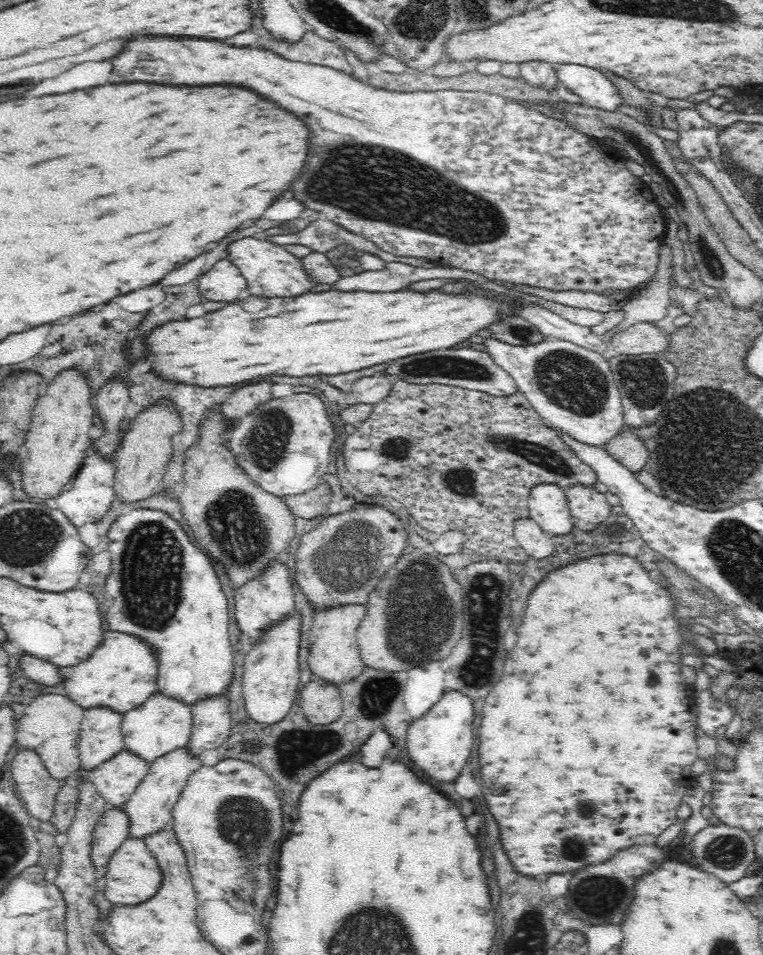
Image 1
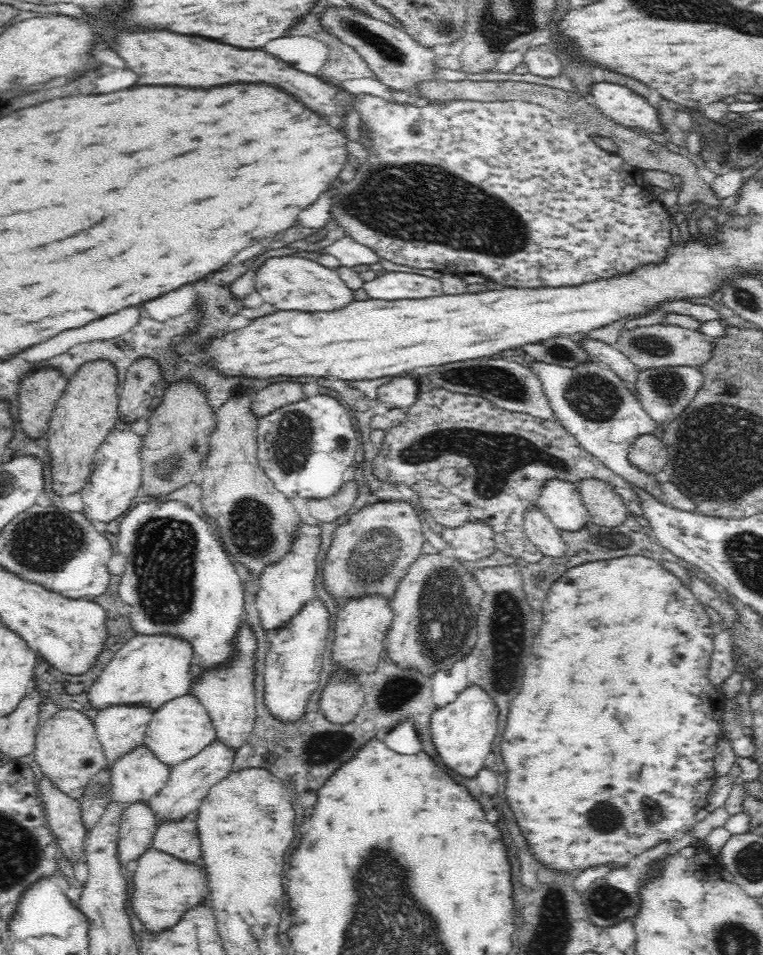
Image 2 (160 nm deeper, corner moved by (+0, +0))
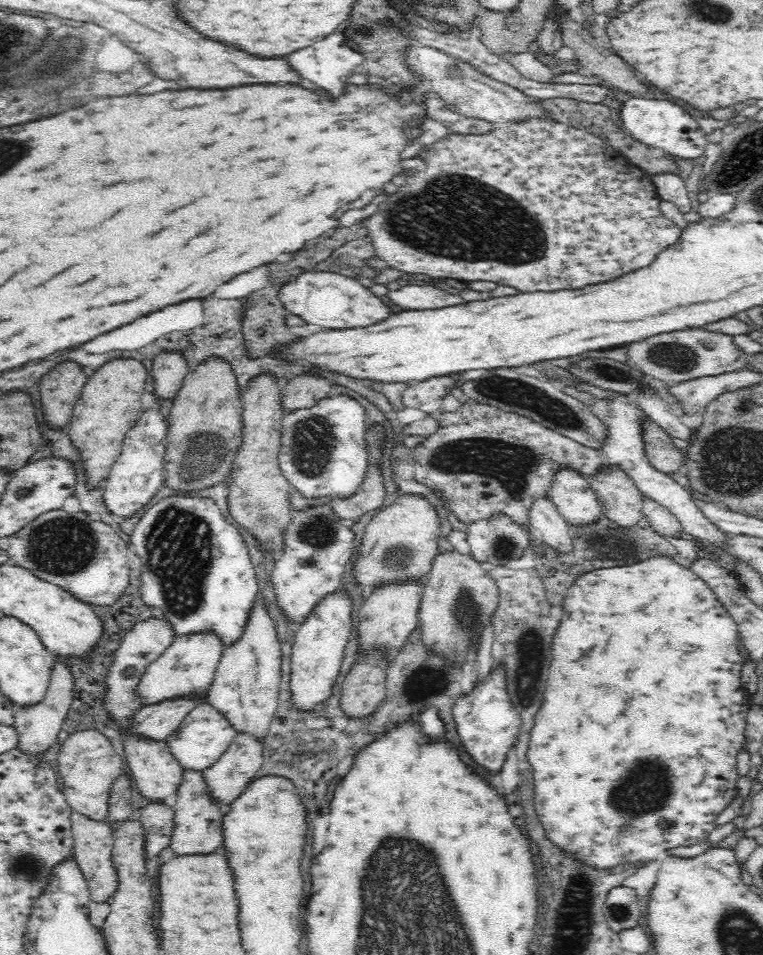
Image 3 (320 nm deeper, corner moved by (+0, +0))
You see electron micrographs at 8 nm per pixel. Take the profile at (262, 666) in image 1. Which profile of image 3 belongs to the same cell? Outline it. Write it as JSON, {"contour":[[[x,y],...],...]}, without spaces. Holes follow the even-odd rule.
{"contour":[[[346,591],[326,595],[306,615],[303,623],[294,630],[294,640],[288,652],[288,690],[290,702],[298,710],[310,710],[314,702],[330,696],[332,684],[339,674],[346,644],[352,638],[354,628],[352,597]]]}

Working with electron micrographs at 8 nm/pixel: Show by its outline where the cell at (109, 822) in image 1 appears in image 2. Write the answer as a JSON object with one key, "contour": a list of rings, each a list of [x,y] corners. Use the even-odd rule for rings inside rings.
{"contour":[[[144,803],[124,805],[117,822],[115,855],[120,866],[133,861],[146,847],[151,846],[152,835],[160,824]]]}

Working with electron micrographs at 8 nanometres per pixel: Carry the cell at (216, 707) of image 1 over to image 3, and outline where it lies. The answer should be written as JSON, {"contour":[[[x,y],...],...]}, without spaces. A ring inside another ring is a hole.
{"contour":[[[257,600],[248,613],[240,639],[221,652],[204,697],[236,732],[262,740],[278,707],[282,654],[276,626],[264,602]]]}

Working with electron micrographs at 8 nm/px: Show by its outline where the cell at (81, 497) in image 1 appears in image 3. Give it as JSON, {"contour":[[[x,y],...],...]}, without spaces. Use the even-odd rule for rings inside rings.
{"contour":[[[159,409],[143,411],[124,433],[113,463],[99,484],[106,510],[119,521],[141,510],[162,488],[163,456],[165,451],[165,416]]]}

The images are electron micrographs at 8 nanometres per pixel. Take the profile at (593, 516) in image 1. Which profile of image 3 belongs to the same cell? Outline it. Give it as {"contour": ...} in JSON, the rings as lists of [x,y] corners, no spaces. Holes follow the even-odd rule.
{"contour":[[[606,466],[600,473],[594,474],[588,480],[590,489],[594,491],[595,498],[598,499],[598,505],[602,506],[603,516],[610,523],[614,523],[614,525],[622,528],[640,524],[643,519],[642,505],[644,496],[621,470]]]}

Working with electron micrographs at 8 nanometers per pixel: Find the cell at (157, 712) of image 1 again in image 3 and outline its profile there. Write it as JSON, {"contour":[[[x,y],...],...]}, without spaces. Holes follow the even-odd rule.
{"contour":[[[196,703],[180,719],[180,722],[163,741],[174,760],[186,770],[206,768],[228,748],[238,734],[230,723],[208,703]]]}

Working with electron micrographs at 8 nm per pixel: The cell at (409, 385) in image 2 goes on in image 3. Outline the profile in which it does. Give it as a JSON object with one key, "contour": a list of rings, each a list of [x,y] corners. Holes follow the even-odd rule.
{"contour":[[[451,375],[430,377],[426,380],[410,382],[410,386],[406,386],[400,392],[400,400],[404,406],[434,414],[440,409],[442,398],[454,388],[455,380]]]}

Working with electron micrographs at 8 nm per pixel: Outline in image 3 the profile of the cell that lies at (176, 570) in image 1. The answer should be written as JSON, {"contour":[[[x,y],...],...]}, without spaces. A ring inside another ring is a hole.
{"contour":[[[185,495],[170,496],[160,500],[158,504],[152,504],[142,516],[140,520],[134,524],[132,528],[132,534],[130,534],[130,543],[128,547],[134,548],[134,554],[140,558],[140,588],[138,588],[138,598],[142,604],[149,606],[148,608],[154,608],[154,610],[160,610],[161,620],[170,627],[172,635],[190,635],[190,634],[205,634],[210,633],[215,636],[221,642],[222,646],[230,646],[234,644],[240,636],[246,626],[246,621],[249,617],[249,611],[254,606],[258,598],[258,577],[254,569],[252,561],[250,561],[250,551],[248,551],[248,545],[244,541],[242,533],[239,528],[232,524],[227,519],[227,514],[220,507],[216,507],[212,500],[191,498]]]}

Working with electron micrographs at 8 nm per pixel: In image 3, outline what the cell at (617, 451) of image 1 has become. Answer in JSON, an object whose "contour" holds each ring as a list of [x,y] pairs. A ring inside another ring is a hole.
{"contour":[[[646,418],[643,447],[646,460],[658,471],[675,475],[682,469],[682,451],[672,443],[671,435]]]}

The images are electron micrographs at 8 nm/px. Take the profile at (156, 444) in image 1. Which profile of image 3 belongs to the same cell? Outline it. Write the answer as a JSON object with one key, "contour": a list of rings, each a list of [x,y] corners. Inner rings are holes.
{"contour":[[[207,358],[203,363],[193,366],[186,376],[183,376],[177,393],[172,397],[172,409],[165,416],[165,451],[163,456],[164,487],[172,488],[183,494],[189,491],[203,490],[214,484],[224,483],[229,476],[231,466],[231,451],[237,446],[241,428],[238,410],[240,390],[237,390],[234,375],[227,362],[219,358]]]}

